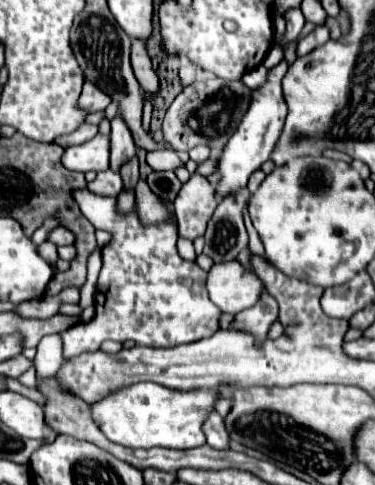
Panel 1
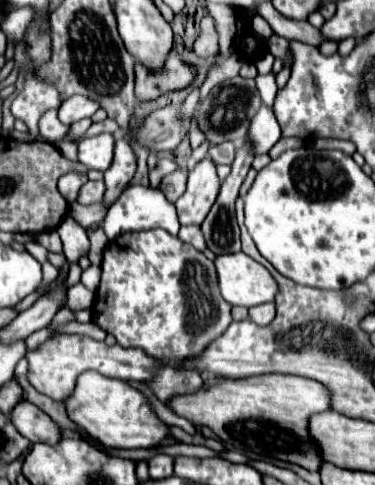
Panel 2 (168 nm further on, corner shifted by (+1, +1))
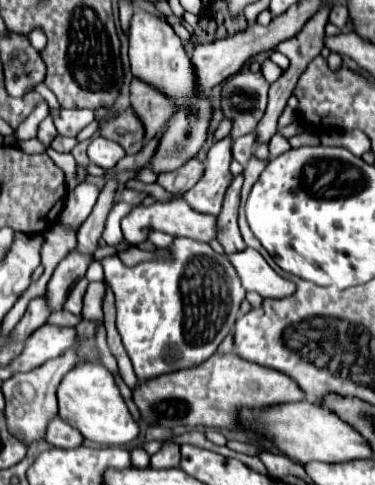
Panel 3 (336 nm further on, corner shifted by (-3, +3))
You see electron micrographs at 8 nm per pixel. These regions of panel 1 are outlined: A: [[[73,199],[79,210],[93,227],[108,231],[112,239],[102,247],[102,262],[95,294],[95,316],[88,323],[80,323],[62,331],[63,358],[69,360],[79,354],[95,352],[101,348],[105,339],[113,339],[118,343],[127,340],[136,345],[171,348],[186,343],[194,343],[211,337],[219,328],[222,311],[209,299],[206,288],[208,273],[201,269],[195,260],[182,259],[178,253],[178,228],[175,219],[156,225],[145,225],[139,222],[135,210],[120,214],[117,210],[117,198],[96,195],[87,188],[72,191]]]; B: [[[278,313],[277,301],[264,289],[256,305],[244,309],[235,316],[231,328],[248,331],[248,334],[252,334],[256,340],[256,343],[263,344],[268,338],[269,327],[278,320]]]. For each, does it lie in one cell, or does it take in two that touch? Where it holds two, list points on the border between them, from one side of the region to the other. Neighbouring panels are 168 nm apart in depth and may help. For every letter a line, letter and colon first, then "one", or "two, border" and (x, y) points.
A: one
B: one

